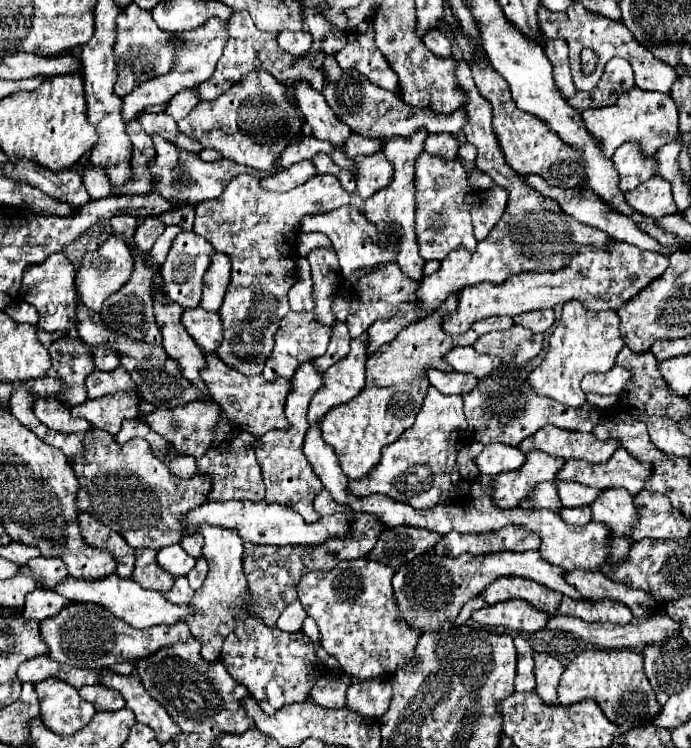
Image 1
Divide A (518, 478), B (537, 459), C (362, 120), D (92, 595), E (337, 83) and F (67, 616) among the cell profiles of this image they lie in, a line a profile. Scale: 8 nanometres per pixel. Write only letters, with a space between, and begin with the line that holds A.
A B
C E
D
F

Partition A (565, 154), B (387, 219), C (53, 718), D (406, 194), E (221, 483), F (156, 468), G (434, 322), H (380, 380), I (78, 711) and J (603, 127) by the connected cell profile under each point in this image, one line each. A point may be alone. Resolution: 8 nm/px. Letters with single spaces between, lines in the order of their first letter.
A
B D
C I
E
F
G H
J

